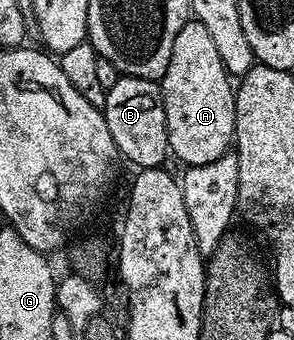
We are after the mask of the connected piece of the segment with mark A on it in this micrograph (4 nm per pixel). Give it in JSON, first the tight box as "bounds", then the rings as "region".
{"bounds":[160,20,236,166],"region":[[[188,20],[184,28],[176,32],[172,56],[160,85],[170,154],[178,157],[186,166],[212,164],[212,160],[227,154],[234,140],[236,90],[231,75],[226,73],[220,60],[220,52],[216,52],[212,36],[202,22]]]}

